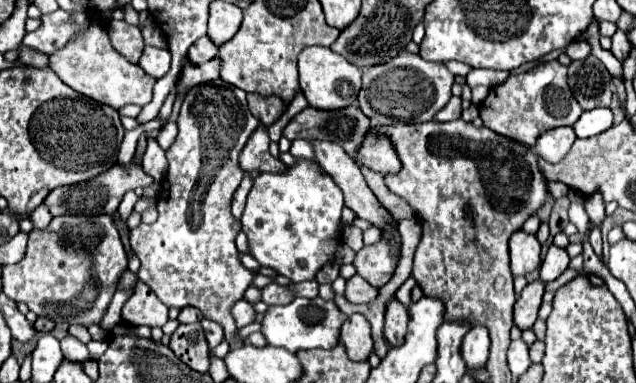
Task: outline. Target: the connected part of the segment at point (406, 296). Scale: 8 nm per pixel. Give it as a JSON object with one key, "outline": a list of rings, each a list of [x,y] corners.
{"outline":[[[411,274],[408,280],[404,282],[404,284],[397,290],[395,294],[396,298],[398,298],[398,300],[400,300],[400,302],[402,302],[404,306],[406,306],[406,308],[408,308],[412,302],[411,290],[415,285],[417,285],[417,282],[413,275]]]}

